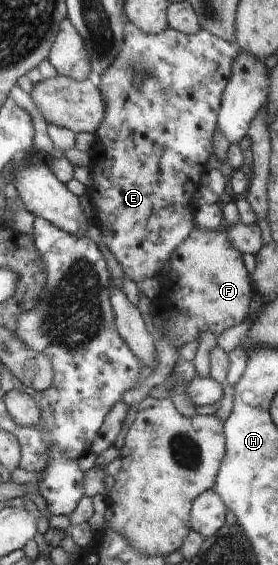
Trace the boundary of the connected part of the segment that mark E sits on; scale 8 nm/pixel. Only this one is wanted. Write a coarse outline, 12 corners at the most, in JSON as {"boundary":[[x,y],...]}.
{"boundary":[[125,22],[86,195],[138,283],[196,228],[239,52]]}

